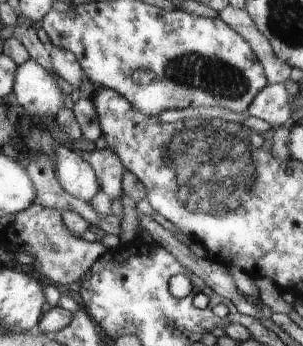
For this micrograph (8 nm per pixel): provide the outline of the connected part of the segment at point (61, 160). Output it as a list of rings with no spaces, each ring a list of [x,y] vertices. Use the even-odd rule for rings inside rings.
[[[57,145],[57,150],[53,150],[51,162],[55,168],[55,177],[59,178],[63,189],[71,196],[83,202],[91,202],[101,190],[92,166],[73,150]]]

